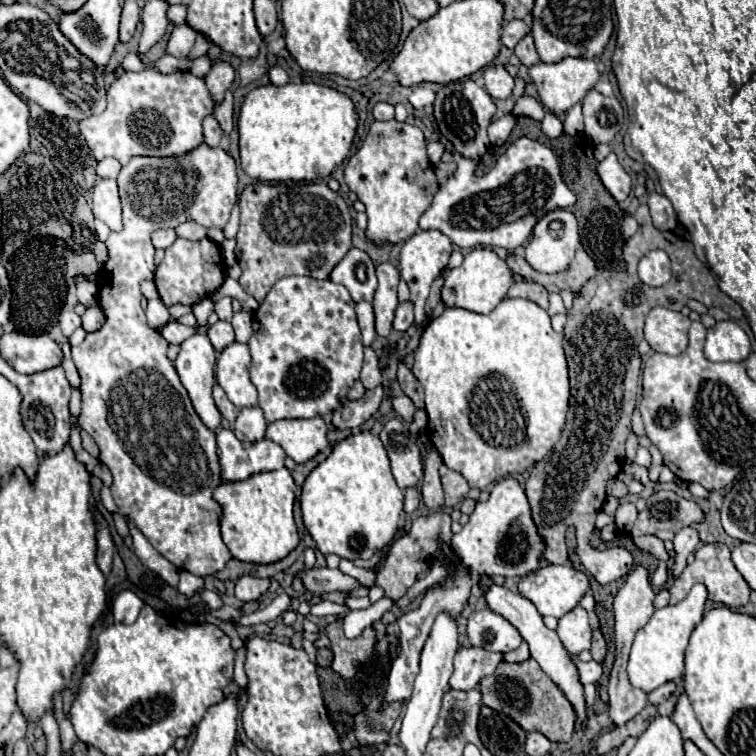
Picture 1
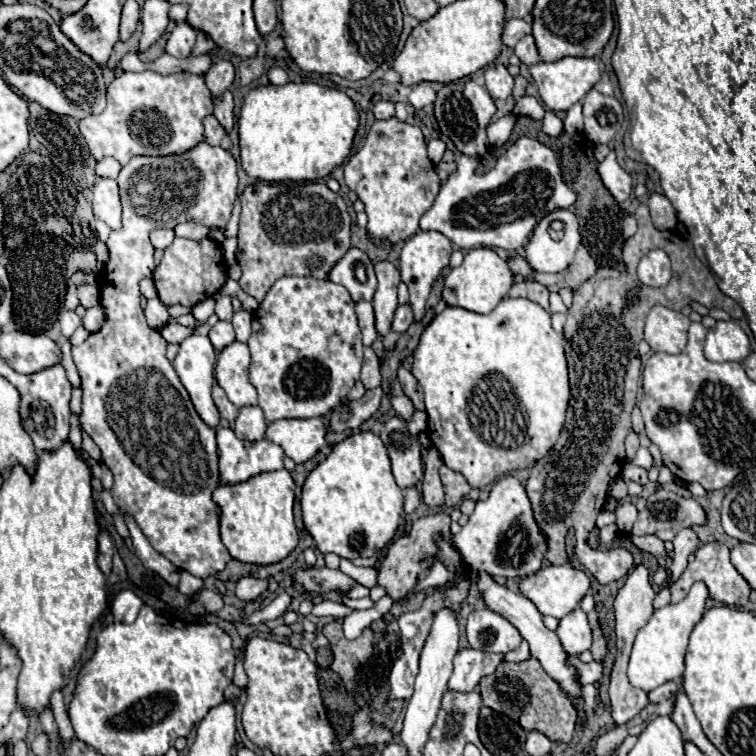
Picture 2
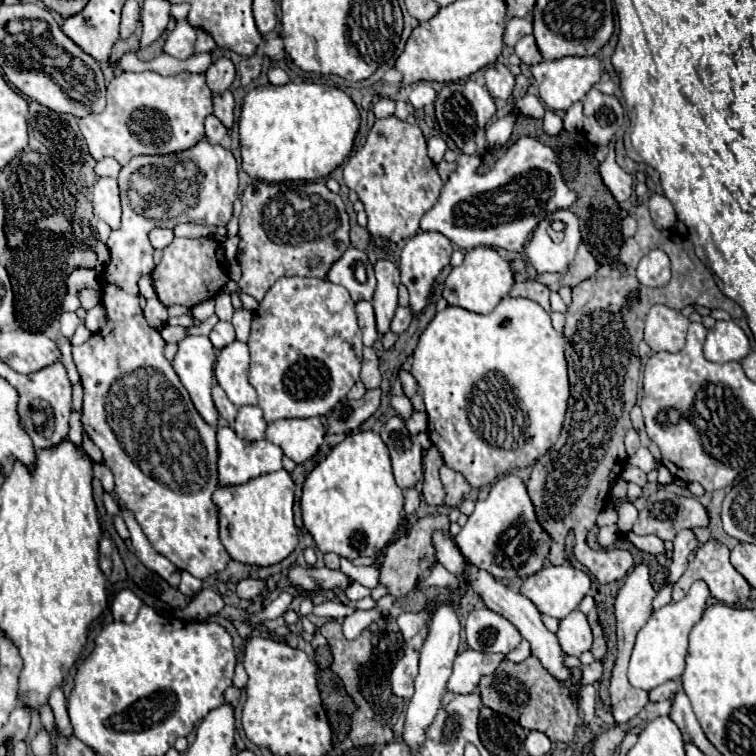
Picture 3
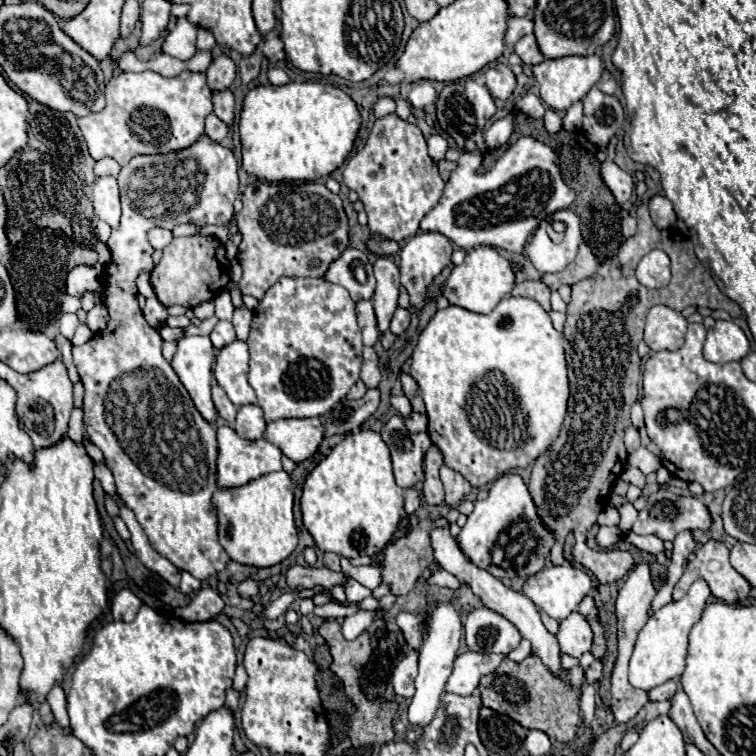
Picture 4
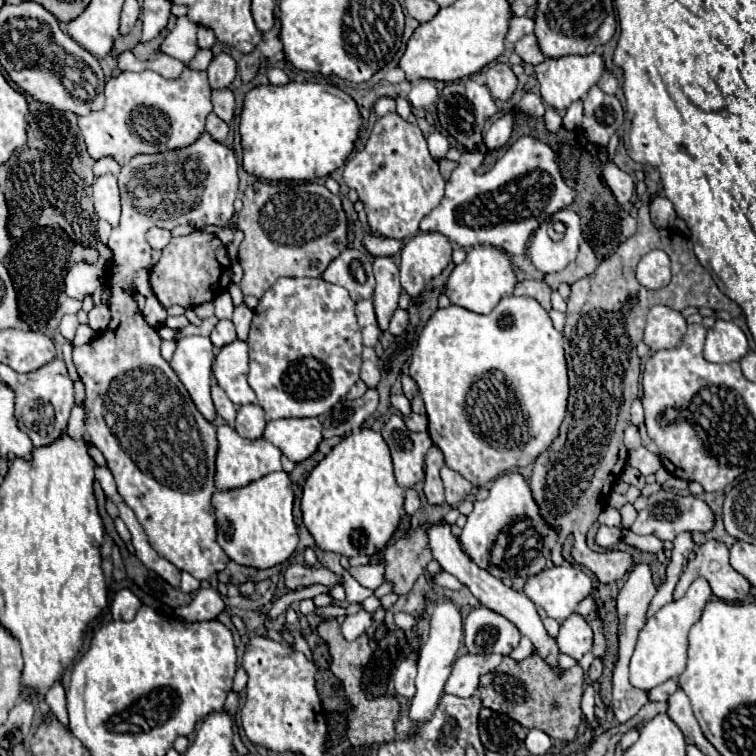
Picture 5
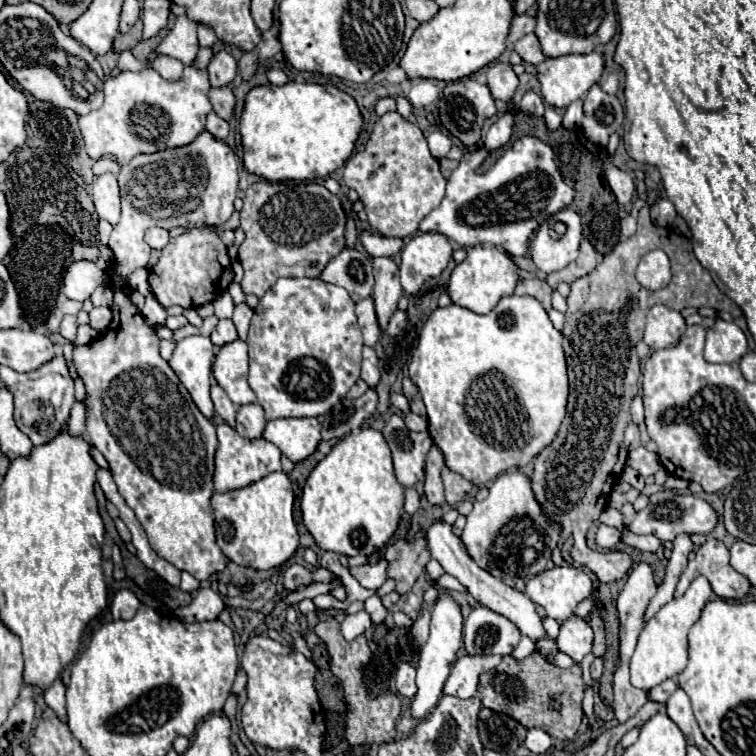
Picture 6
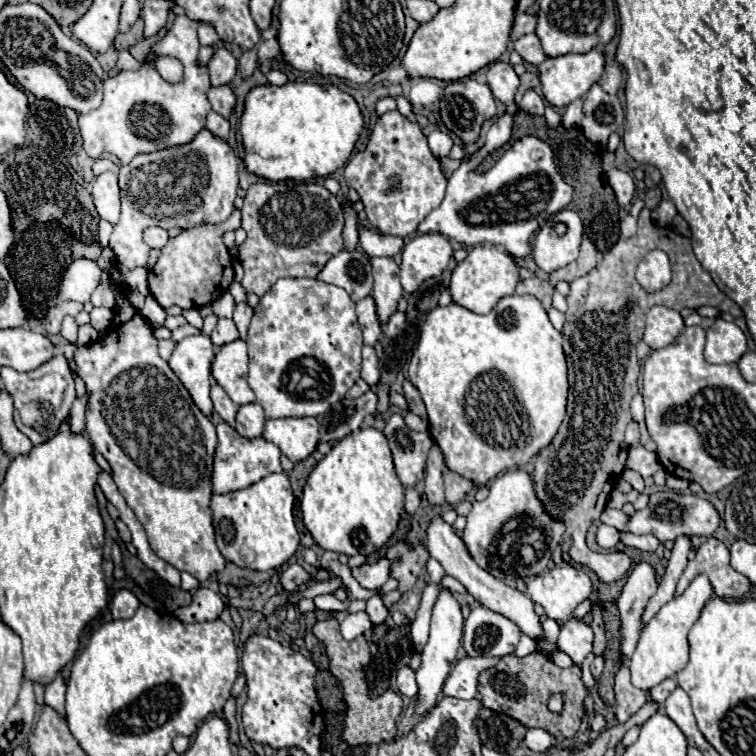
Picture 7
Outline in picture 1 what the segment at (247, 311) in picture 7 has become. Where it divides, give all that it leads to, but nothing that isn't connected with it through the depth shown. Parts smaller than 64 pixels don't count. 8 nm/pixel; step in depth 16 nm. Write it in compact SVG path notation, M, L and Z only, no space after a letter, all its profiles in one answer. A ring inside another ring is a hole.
M240 310L234 314L232 318L232 326L234 326L234 332L236 332L236 340L238 342L248 342L250 334L252 334L252 314Z

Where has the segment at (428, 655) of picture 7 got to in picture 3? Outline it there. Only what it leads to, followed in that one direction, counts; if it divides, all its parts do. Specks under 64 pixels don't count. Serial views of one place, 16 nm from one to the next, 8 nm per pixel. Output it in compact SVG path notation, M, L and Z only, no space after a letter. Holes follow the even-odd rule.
M440 604L434 612L432 612L432 624L430 624L430 632L428 638L422 646L420 652L420 672L416 676L416 692L408 704L408 712L406 712L406 728L404 728L404 742L416 752L418 746L424 742L424 732L426 728L432 724L442 696L446 694L446 682L452 674L452 662L458 654L458 644L460 644L460 618L458 618L458 610L452 604Z

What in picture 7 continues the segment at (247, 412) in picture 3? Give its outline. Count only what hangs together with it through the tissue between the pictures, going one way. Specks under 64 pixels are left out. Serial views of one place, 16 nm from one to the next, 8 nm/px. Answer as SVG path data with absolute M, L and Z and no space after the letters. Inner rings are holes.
M244 404L238 408L236 414L236 430L244 438L256 438L264 430L264 410L260 404Z

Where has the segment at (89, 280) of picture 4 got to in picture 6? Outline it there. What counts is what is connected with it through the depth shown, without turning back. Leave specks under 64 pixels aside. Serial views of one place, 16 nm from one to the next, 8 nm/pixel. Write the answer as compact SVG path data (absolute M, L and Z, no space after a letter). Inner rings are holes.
M78 260L68 268L60 294L70 300L86 302L90 294L100 286L100 282L102 282L102 270L96 266L96 262Z

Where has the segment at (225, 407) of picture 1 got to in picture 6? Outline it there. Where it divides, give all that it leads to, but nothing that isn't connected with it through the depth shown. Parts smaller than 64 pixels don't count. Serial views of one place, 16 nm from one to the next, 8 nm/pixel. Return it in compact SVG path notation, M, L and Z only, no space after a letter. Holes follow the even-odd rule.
M212 382L212 402L214 402L216 414L220 414L232 426L234 424L234 416L238 412L238 406L226 396L226 392L216 382Z

